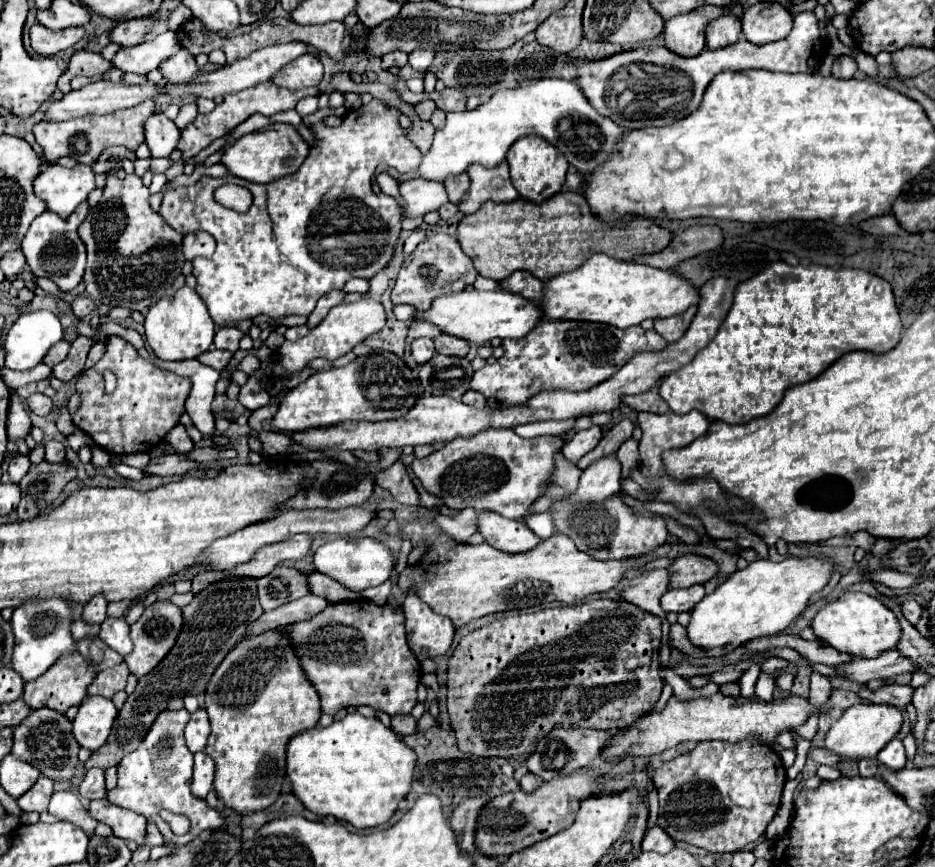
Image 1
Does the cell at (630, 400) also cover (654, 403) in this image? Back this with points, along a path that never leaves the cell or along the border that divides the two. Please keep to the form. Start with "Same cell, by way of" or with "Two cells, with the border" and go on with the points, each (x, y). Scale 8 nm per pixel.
Same cell, by way of (642, 405)

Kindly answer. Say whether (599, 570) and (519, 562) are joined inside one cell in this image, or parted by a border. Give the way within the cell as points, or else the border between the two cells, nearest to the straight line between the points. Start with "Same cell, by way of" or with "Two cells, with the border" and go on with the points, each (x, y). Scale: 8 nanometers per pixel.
Same cell, by way of (546, 577)

